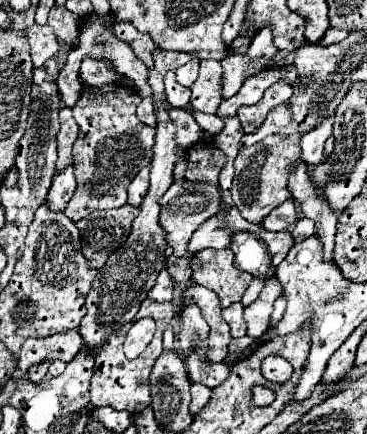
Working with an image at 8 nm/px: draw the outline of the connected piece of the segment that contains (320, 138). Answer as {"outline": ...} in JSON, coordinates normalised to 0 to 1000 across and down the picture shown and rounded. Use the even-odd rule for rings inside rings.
{"outline":[[[875,272],[869,290],[820,318],[826,373],[858,382],[886,369],[880,364],[880,332],[886,332],[886,318],[902,313],[902,290],[907,290],[907,272]]]}

